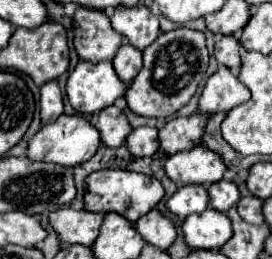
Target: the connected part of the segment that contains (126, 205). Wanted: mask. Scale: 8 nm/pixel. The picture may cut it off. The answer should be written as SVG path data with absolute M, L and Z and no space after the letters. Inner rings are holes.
M98 170L86 178L86 194L84 194L84 208L90 212L116 212L130 222L136 222L146 212L150 212L160 200L164 198L164 188L156 178L126 172L126 170Z

